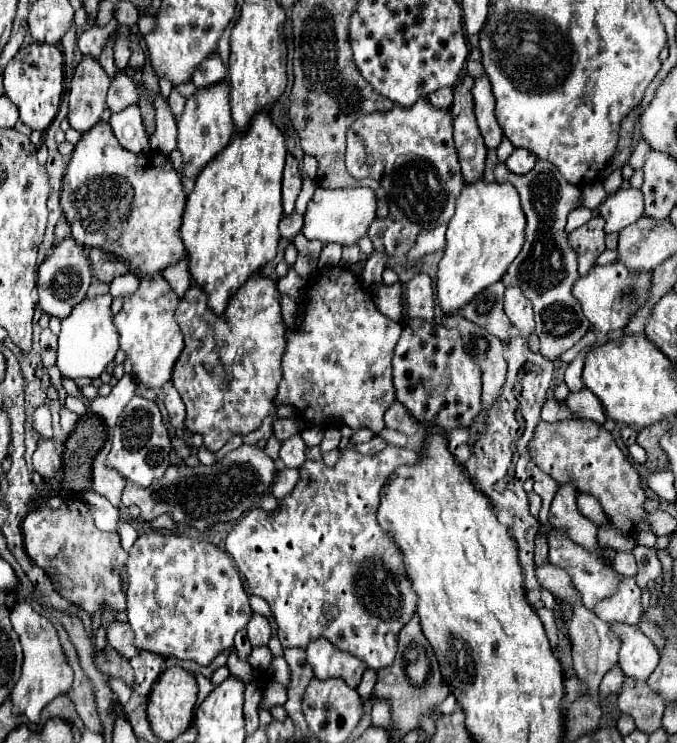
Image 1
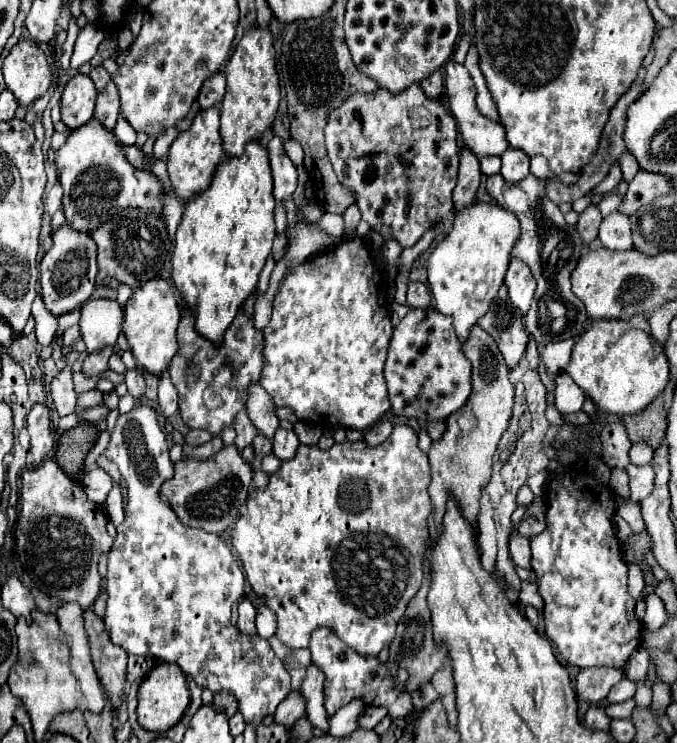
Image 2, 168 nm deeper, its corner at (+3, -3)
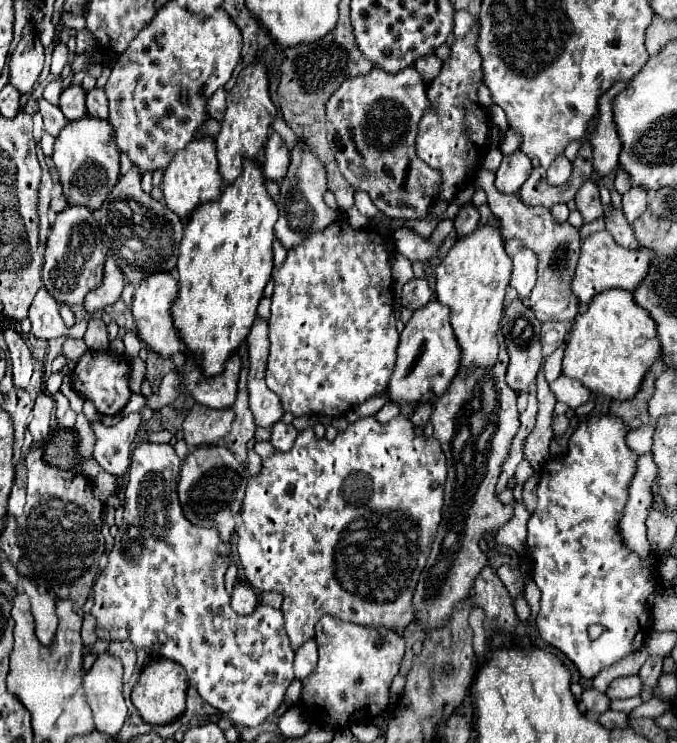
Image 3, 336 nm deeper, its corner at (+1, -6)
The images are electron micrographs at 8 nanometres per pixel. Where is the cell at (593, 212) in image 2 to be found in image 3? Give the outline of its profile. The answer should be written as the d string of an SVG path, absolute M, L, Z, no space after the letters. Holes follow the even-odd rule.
M592 181L584 183L584 187L578 191L578 195L576 195L576 207L578 207L578 211L582 211L584 223L590 223L590 221L602 217L604 207L600 203L598 187Z

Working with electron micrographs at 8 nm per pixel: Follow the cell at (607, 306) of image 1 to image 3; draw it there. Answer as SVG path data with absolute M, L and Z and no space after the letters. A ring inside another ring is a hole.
M606 231L594 233L582 241L582 253L580 253L580 259L576 265L572 291L578 297L580 305L588 305L590 299L594 299L598 293L608 291L608 289L624 289L628 293L634 293L642 285L642 281L648 277L654 257L656 255L650 249L628 251L628 249L616 245Z

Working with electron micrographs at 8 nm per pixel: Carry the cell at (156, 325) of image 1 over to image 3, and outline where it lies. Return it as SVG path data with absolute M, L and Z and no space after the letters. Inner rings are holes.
M170 273L150 275L150 279L144 279L142 283L138 283L138 287L134 291L132 315L136 321L138 337L148 345L150 351L154 351L160 357L172 357L174 353L180 351L180 345L182 345L182 339L180 339L178 329L172 319L174 301L176 301L176 281L172 279Z

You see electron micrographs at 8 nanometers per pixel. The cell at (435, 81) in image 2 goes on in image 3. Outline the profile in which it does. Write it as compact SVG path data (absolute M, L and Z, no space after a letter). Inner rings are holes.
M430 55L426 59L418 59L418 63L414 65L414 69L424 77L426 83L434 81L442 69L442 61L436 55Z

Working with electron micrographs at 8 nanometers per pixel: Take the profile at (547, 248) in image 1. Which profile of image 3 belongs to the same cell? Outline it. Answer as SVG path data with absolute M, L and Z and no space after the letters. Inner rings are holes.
M482 169L478 177L478 185L488 195L490 211L500 219L502 237L504 239L520 239L524 247L530 247L538 255L538 281L536 287L528 299L528 307L534 311L536 319L540 323L546 321L562 321L568 327L574 325L574 319L578 315L578 299L572 293L572 279L574 269L580 257L580 235L578 229L574 229L568 221L558 223L554 221L552 213L544 207L528 207L524 203L516 203L516 195L504 195L494 187L494 173Z

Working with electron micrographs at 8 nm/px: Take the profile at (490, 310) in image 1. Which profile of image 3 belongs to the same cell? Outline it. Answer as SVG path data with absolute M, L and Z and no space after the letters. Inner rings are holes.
M512 299L510 303L504 305L504 315L500 321L500 331L504 335L504 343L510 355L510 365L506 373L506 381L514 391L530 391L534 389L536 383L536 373L542 365L542 355L540 355L540 323L534 319L534 313L530 307L526 307L520 299Z

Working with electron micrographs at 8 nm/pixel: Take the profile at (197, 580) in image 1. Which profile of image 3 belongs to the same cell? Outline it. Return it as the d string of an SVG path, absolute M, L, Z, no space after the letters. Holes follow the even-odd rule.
M142 441L134 447L132 451L132 463L128 469L128 483L124 489L124 523L118 529L118 535L114 537L114 549L110 553L110 561L108 567L100 573L100 577L94 583L94 607L92 607L92 615L96 617L96 637L102 641L130 641L134 647L144 647L154 651L158 657L164 659L172 659L176 663L180 663L186 673L188 673L188 681L192 685L196 685L200 697L210 703L214 709L218 709L220 713L224 713L226 717L230 717L234 721L234 725L240 727L258 727L260 723L264 723L266 719L274 719L274 713L278 711L284 693L288 689L288 685L294 681L294 651L286 639L286 631L284 631L284 619L282 613L272 609L272 607L264 607L258 605L258 615L248 615L248 617L238 617L232 607L230 607L230 595L224 589L224 575L230 567L232 561L232 547L228 543L224 543L220 539L220 535L214 529L200 529L194 527L184 515L182 515L182 507L178 503L178 495L176 495L176 483L178 483L178 473L180 473L180 459L174 453L172 445L164 445L164 443L150 443L150 441Z

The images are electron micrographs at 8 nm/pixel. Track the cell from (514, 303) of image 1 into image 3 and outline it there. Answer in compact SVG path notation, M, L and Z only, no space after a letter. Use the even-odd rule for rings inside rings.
M514 239L506 241L506 253L514 263L512 269L512 281L510 285L516 289L518 297L526 301L530 297L530 291L534 289L536 283L536 255L534 251L522 247L522 243L514 243Z

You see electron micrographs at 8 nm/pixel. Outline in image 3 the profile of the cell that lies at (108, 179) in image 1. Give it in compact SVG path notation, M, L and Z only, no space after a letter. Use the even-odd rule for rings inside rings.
M88 115L80 121L68 123L56 137L52 155L60 171L60 183L64 187L64 197L68 199L68 205L88 207L90 211L100 209L120 181L120 155L122 153L116 145L114 129L108 121L100 121Z

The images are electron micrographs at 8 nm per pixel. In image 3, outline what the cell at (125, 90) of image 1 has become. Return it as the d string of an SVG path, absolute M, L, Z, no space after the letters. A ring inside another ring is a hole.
M92 89L92 91L88 91L86 107L88 107L88 113L92 117L108 119L108 99L106 99L104 89Z

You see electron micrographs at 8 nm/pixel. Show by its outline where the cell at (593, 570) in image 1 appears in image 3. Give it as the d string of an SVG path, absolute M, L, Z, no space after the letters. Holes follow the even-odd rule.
M612 415L584 419L572 433L566 455L544 465L538 483L538 507L528 521L526 553L534 563L532 579L542 591L536 627L542 639L560 649L586 679L594 679L600 671L638 651L652 633L648 599L656 591L656 583L642 571L642 561L626 549L618 535L618 519L636 467L636 455L624 443L626 433L628 427ZM592 623L606 627L598 639L588 637Z

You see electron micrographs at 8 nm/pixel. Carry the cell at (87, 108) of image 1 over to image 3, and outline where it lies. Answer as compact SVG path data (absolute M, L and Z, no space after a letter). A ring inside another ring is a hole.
M70 85L60 95L60 111L68 121L76 121L88 115L86 111L86 91L82 85Z

